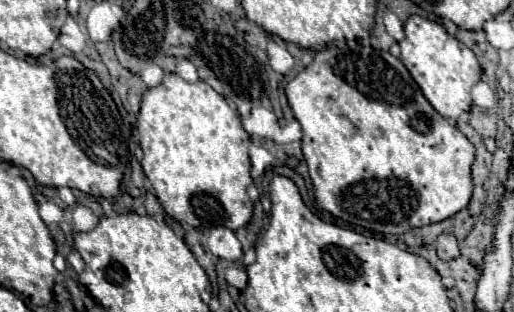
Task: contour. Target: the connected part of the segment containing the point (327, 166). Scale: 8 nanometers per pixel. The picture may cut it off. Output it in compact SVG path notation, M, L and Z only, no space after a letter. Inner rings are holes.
M330 46L324 52L318 52L314 56L314 62L310 66L306 66L300 74L296 74L294 80L288 82L288 86L284 88L288 104L294 112L294 118L300 122L302 126L302 152L308 164L308 172L314 184L314 196L316 196L316 204L330 212L332 216L354 224L354 226L364 226L372 232L380 232L380 234L404 234L412 228L420 228L420 226L428 226L440 220L446 220L450 216L454 216L456 212L460 212L462 208L468 206L470 196L472 196L472 178L470 178L470 166L474 162L474 146L468 142L468 138L456 128L452 126L446 118L438 116L436 118L436 110L430 106L430 102L424 98L424 94L420 92L418 84L414 82L414 78L408 74L408 70L404 68L404 64L394 58L390 52L382 52L382 50L374 50L368 46L368 56L366 52L352 52L352 50L340 50L338 46Z

